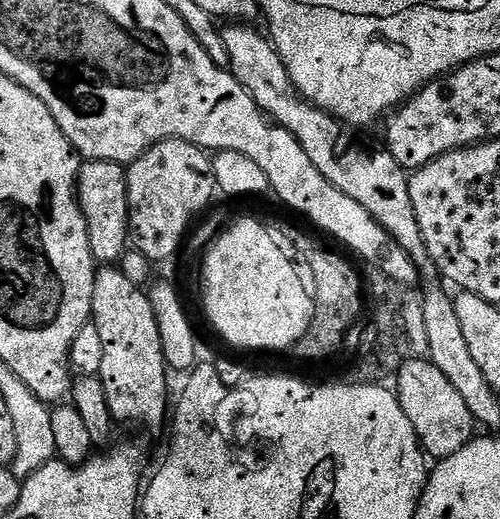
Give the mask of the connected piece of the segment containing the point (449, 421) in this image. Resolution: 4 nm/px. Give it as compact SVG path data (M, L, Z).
M409 358L400 365L400 371L395 373L394 391L399 400L410 426L414 426L414 434L420 447L424 449L425 457L439 462L453 456L462 446L473 439L474 421L470 410L466 410L466 402L462 396L450 386L446 376L427 358Z

